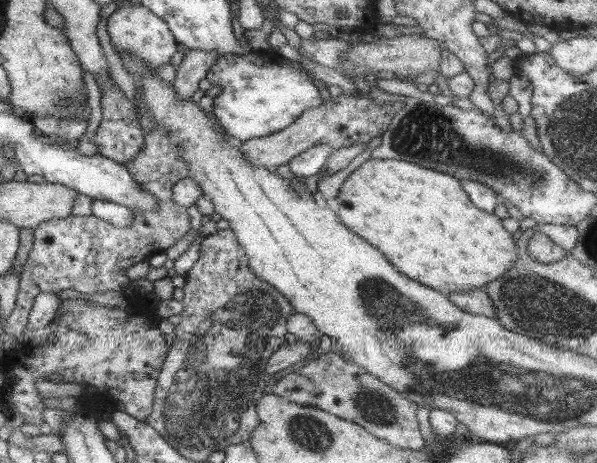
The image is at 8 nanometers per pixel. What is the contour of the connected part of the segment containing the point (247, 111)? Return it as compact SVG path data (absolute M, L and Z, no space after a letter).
M255 53L219 56L208 70L206 79L222 87L213 99L214 115L226 133L241 142L261 138L294 123L308 108L322 104L318 87L307 73L286 63L268 61Z

